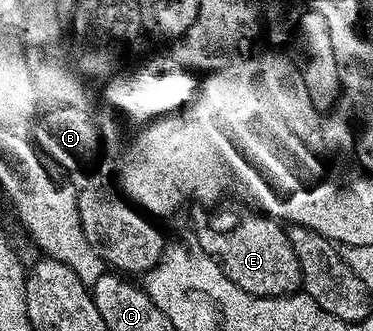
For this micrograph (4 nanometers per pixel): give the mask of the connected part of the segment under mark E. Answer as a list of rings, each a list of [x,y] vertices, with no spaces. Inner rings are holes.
[[[227,205],[196,209],[199,211],[192,216],[191,222],[195,225],[198,249],[208,254],[219,265],[221,272],[237,284],[237,288],[253,296],[285,298],[300,293],[303,284],[301,264],[284,223],[254,208]]]

